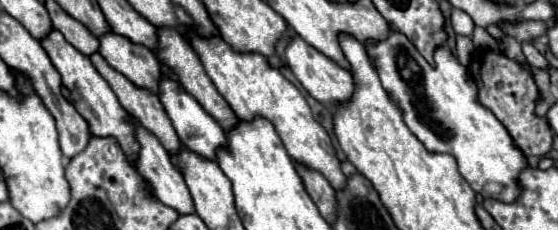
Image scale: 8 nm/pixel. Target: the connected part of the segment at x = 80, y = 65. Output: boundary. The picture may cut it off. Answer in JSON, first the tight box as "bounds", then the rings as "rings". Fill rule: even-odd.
{"bounds":[42,31,140,163],"rings":[[[52,31],[42,41],[42,47],[46,49],[46,53],[50,55],[54,67],[62,75],[62,85],[72,93],[72,103],[74,103],[76,111],[88,121],[92,135],[96,135],[96,137],[114,137],[118,141],[118,145],[122,147],[126,159],[130,163],[134,163],[136,157],[138,157],[138,151],[140,151],[140,143],[136,141],[136,127],[132,125],[132,121],[128,119],[128,113],[118,103],[118,99],[112,93],[110,85],[100,77],[100,73],[96,71],[92,61],[86,55],[78,53],[70,43],[66,43],[62,33],[58,33],[58,31]]]}

